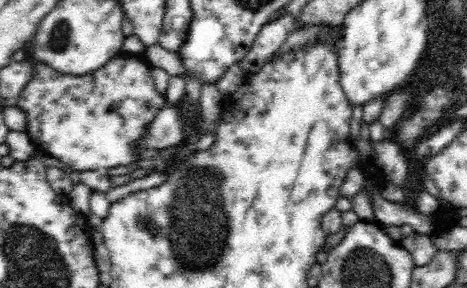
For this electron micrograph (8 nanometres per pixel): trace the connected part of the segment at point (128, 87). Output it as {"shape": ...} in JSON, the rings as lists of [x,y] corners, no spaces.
{"shape":[[[135,54],[120,55],[99,70],[81,76],[57,72],[44,63],[36,66],[37,75],[27,84],[16,102],[27,113],[26,132],[29,138],[44,156],[55,157],[78,171],[131,166],[155,156],[157,150],[143,149],[141,140],[149,132],[159,110],[171,104],[161,91],[157,91],[153,66],[145,59]]]}

